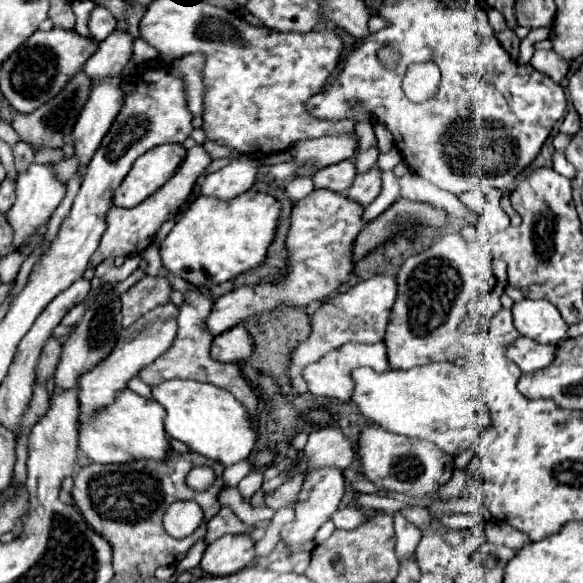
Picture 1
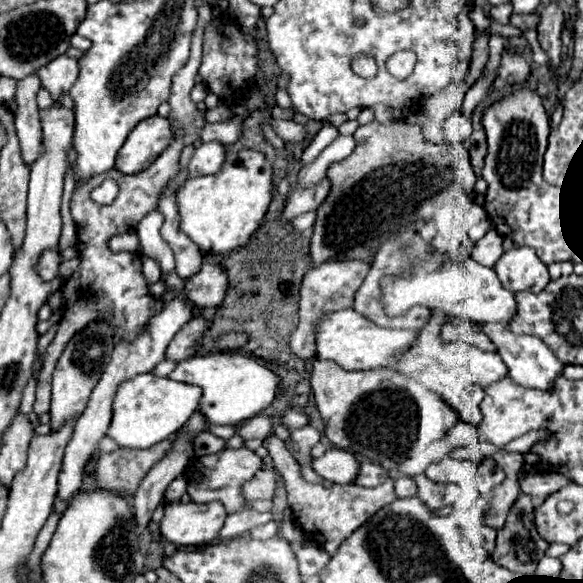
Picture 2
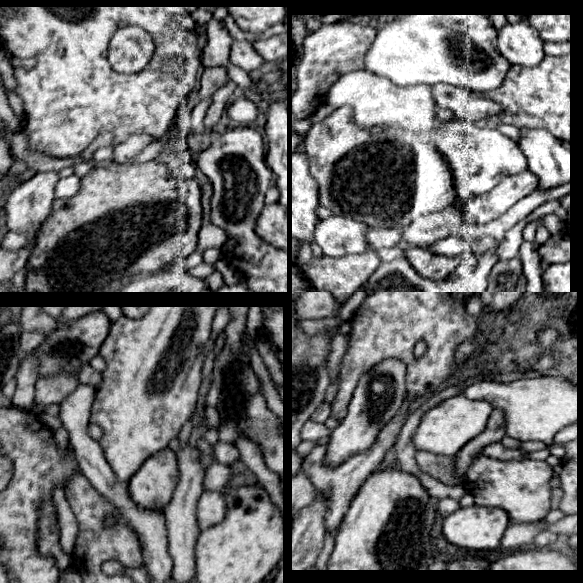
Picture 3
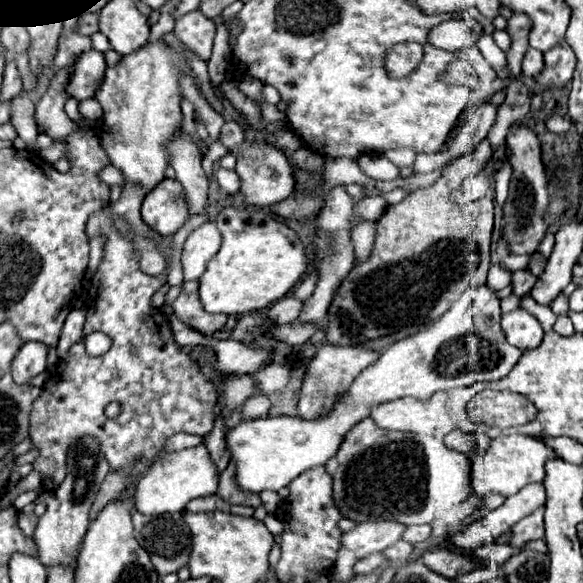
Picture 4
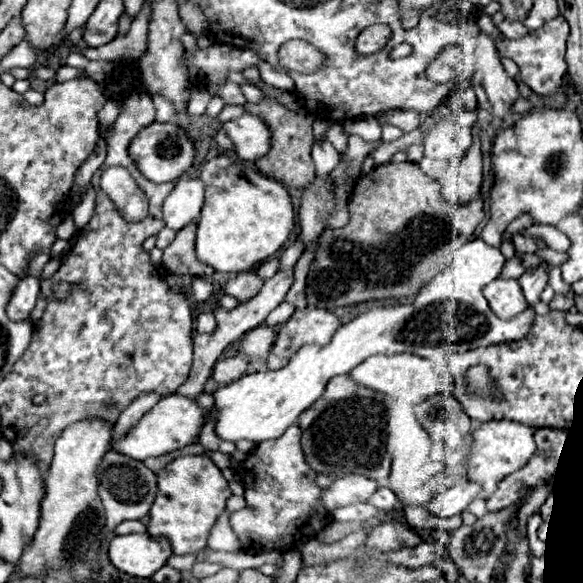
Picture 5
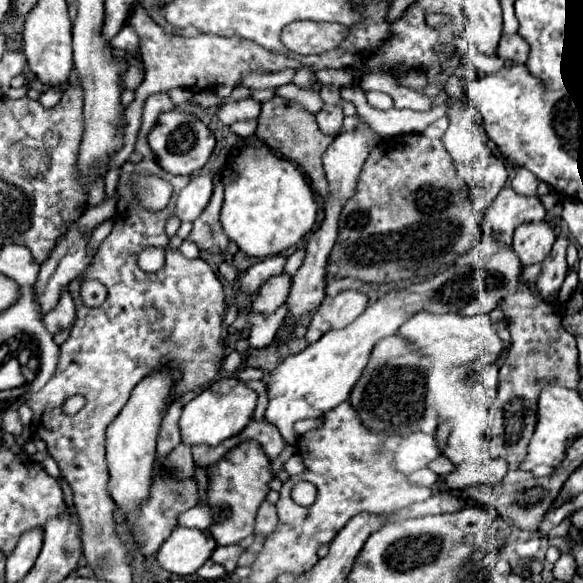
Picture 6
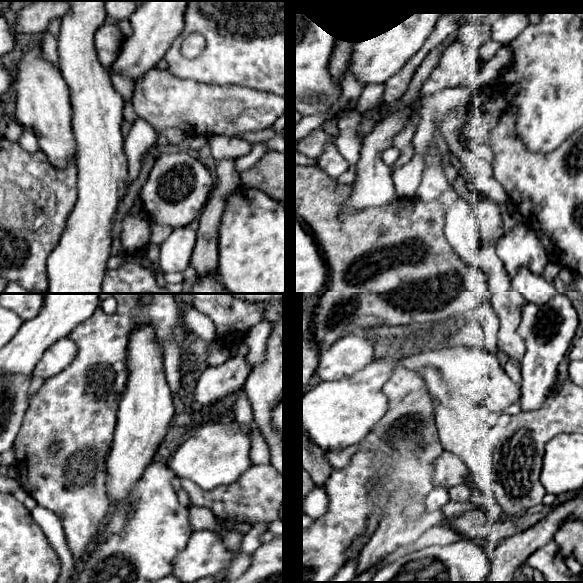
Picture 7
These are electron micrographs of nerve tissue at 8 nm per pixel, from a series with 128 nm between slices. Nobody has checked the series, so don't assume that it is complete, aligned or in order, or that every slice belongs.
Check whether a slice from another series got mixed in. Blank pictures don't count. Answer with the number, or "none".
none

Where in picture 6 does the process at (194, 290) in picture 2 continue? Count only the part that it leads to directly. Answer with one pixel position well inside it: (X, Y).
(208, 233)

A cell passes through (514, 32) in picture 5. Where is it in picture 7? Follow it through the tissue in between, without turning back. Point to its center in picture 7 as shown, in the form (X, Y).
(509, 26)

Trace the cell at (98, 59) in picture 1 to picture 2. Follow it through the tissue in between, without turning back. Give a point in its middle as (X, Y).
(59, 76)

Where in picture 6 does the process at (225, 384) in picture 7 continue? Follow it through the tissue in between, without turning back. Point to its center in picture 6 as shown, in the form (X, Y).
(273, 295)

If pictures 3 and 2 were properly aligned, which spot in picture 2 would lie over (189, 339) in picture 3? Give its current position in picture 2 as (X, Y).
(175, 13)

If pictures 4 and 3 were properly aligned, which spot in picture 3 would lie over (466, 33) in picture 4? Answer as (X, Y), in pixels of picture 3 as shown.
(182, 24)

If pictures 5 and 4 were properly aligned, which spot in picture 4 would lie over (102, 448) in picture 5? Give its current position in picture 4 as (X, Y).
(140, 503)

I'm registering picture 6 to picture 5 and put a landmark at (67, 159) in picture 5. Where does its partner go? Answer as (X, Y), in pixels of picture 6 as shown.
(81, 160)

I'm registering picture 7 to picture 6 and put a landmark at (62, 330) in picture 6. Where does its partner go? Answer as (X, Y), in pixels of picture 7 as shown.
(47, 367)

